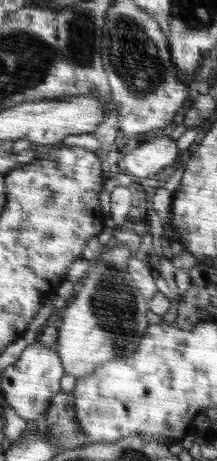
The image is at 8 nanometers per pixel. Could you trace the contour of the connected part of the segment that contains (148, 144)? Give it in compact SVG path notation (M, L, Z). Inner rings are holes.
M151 136L128 155L123 155L120 162L123 171L138 180L154 177L168 165L173 165L178 155L177 143L172 137Z

